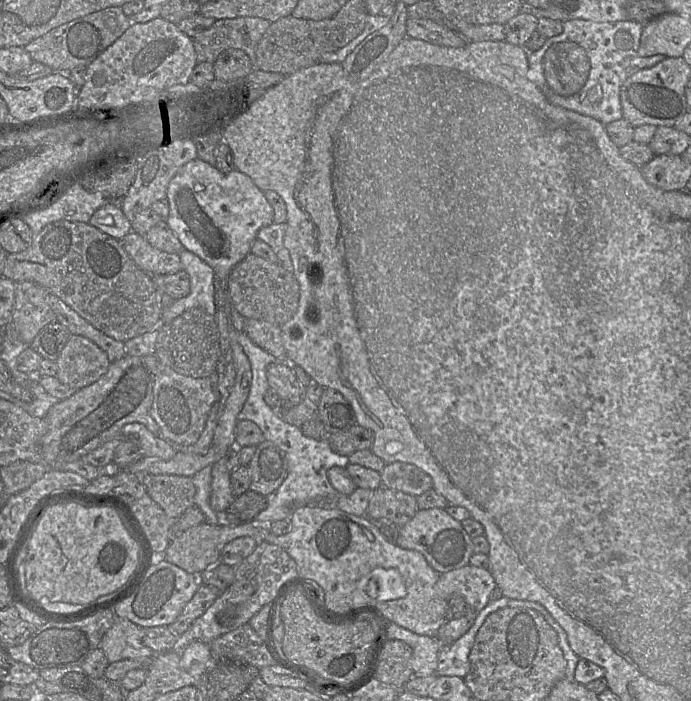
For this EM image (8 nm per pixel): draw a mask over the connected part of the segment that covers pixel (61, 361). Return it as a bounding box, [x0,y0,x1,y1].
[56,334,111,390]

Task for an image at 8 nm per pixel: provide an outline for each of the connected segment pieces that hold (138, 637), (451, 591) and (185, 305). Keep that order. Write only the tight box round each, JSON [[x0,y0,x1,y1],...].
[[99,617,155,663],[436,564,495,613],[159,249,216,326]]

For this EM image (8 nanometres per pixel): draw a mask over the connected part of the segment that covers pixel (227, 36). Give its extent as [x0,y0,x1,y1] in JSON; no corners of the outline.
[192,17,271,67]

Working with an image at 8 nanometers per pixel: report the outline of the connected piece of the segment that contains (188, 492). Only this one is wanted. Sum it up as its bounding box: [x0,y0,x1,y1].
[139,474,196,520]

